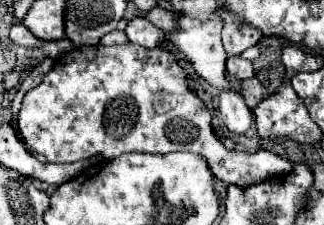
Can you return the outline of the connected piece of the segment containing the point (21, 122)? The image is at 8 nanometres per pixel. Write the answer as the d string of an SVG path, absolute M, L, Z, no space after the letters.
M126 44L126 46L96 46L96 48L74 48L72 52L60 56L60 60L54 62L54 68L44 76L44 80L40 82L40 86L28 90L24 94L24 100L22 100L22 108L20 108L20 114L18 114L18 128L20 128L20 136L26 144L28 150L36 150L40 152L42 156L48 158L48 162L52 164L70 164L70 162L78 162L78 160L86 160L90 156L104 156L104 158L116 158L120 156L122 152L146 152L146 154L168 154L168 152L178 152L178 150L186 150L186 152L194 152L194 154L200 154L202 158L206 158L208 162L208 168L210 172L222 180L224 184L236 184L236 186L250 186L250 184L258 184L262 180L268 180L272 176L278 176L278 174L288 174L294 164L272 154L272 152L264 152L264 150L258 150L254 154L246 154L246 152L238 152L238 150L226 150L226 146L214 136L214 130L212 130L212 124L210 124L210 112L206 110L204 102L192 94L188 90L188 84L186 84L186 72L184 68L178 64L176 56L164 48L154 48L154 50L148 50L148 48L142 48L142 46L134 46L134 44Z

